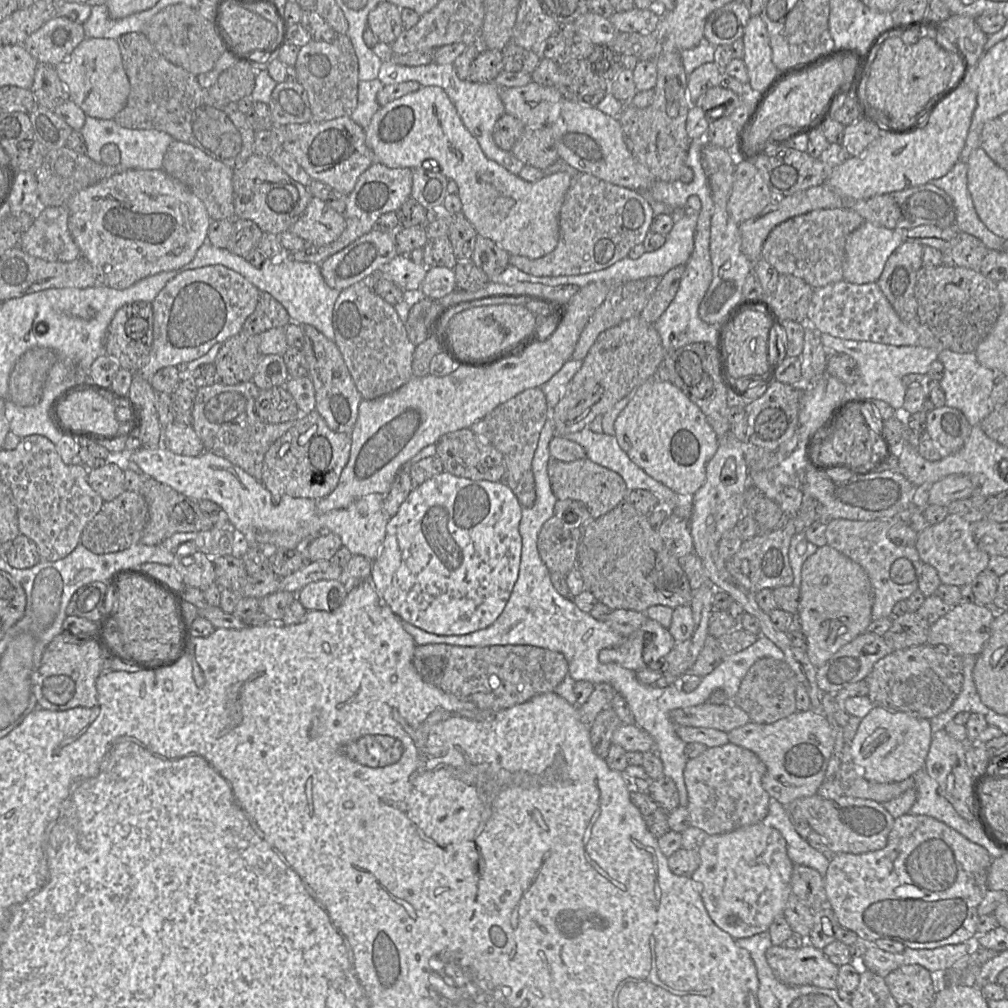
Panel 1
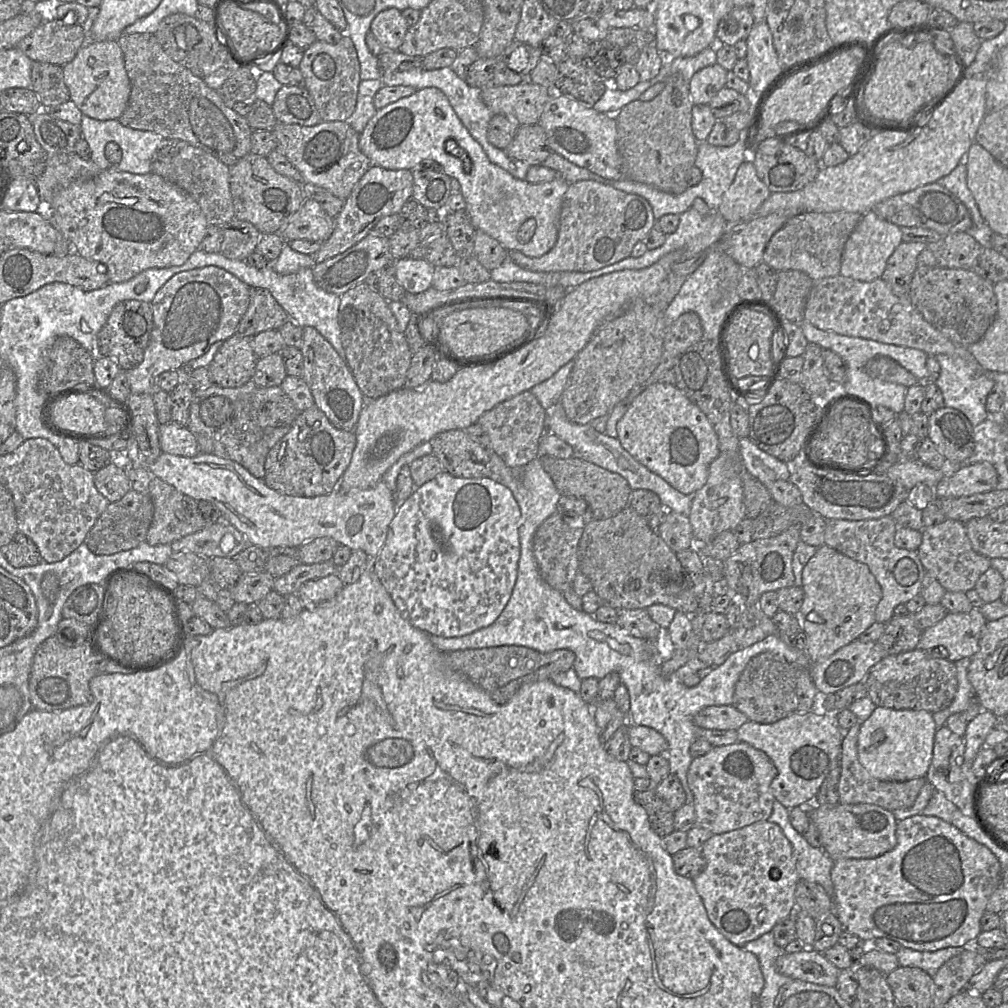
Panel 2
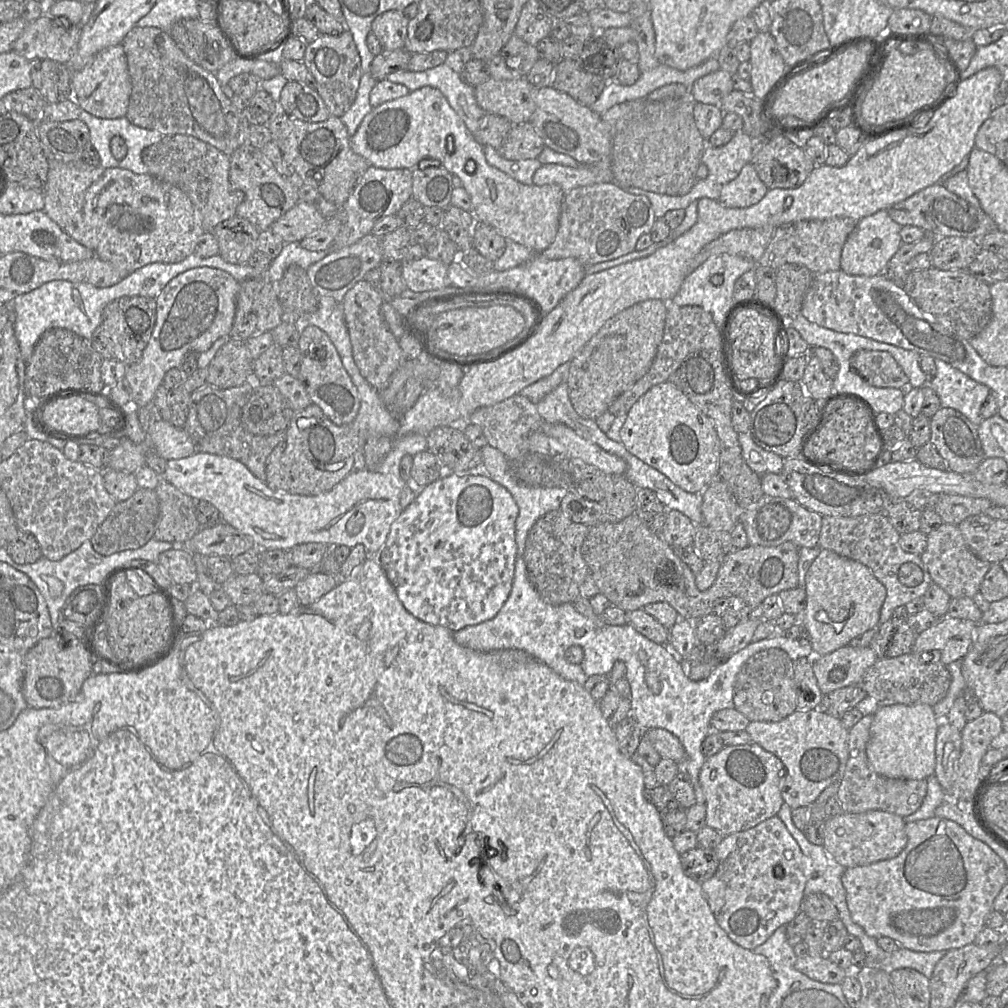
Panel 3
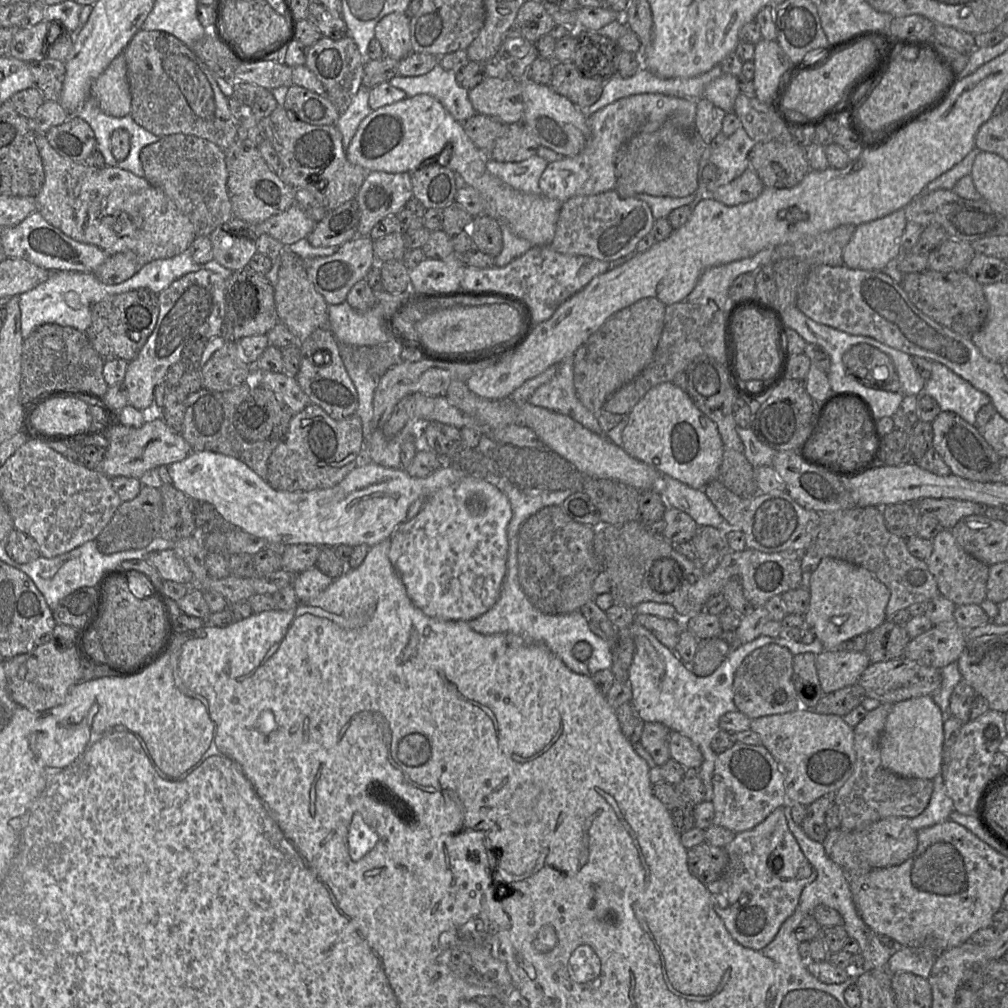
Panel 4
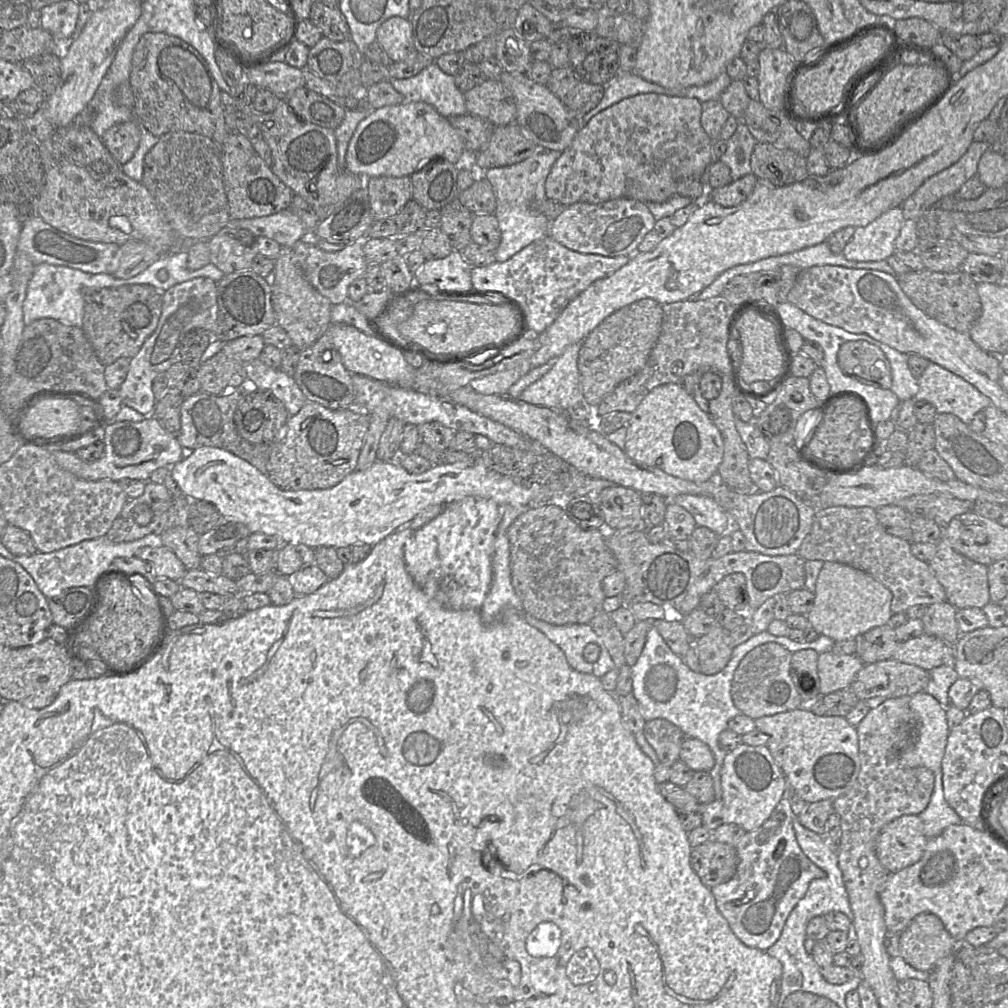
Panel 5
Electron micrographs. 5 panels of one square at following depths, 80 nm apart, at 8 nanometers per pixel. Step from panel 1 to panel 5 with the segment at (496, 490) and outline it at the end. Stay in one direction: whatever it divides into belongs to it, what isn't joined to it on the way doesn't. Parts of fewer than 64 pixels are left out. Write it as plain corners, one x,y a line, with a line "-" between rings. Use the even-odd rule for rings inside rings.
465,497
446,505
437,517
415,530
405,543
403,557
407,572
419,587
445,607
479,610
492,582
492,556
501,519
502,507
489,499

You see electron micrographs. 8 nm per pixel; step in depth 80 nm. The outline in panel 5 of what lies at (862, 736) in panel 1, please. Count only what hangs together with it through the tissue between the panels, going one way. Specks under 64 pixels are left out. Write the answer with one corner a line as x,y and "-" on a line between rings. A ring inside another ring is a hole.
926,691
911,696
909,706
915,717
915,731
910,743
899,755
900,764
909,768
925,767
933,773
940,772
950,733
946,708

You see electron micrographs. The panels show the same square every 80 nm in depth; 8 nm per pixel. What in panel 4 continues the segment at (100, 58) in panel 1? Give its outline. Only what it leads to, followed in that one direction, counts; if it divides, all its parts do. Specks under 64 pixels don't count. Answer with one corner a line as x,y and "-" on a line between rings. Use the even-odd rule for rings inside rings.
124,51
93,82
91,98
96,100
107,115
124,117
130,114
131,93

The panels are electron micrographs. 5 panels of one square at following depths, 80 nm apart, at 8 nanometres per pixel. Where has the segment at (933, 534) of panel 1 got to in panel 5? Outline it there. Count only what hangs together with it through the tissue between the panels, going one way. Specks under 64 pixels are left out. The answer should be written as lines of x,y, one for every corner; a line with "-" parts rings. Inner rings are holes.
943,539
937,542
936,554
928,564
946,593
946,601
957,610
965,608
982,609
990,602
988,567
986,565
974,562
958,553

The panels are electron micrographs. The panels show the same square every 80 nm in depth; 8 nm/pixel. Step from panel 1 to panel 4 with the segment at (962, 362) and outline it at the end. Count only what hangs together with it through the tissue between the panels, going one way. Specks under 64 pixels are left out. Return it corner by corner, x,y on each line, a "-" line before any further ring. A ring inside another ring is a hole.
932,362
931,376
926,380
922,394
933,397
941,411
952,411
975,425
981,407
991,402
988,394
940,362

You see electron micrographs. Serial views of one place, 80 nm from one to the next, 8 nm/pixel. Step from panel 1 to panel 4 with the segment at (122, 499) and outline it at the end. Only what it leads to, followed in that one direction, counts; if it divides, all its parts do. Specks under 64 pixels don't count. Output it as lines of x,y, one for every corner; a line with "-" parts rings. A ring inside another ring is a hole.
142,486
134,499
122,502
112,519
96,538
98,550
104,555
112,555
128,550
145,548
159,537
162,521
162,496
159,489

